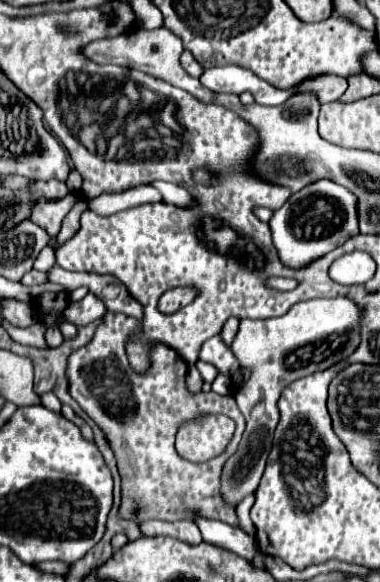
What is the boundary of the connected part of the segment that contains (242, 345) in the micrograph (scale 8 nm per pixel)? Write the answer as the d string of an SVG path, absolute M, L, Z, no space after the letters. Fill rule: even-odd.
M346 296L340 298L316 298L294 304L286 316L270 320L239 320L229 318L221 331L225 344L232 348L240 366L252 368L249 377L241 389L237 389L234 399L246 420L246 448L236 450L232 458L224 464L222 474L222 494L230 502L240 502L236 512L240 514L240 528L246 534L254 536L254 526L250 520L250 508L254 504L254 490L262 478L266 458L272 446L272 436L280 420L278 398L282 390L298 378L310 376L332 368L334 364L346 360L360 344L360 318L362 308ZM240 323L240 328L239 327ZM238 330L238 334L237 333Z

